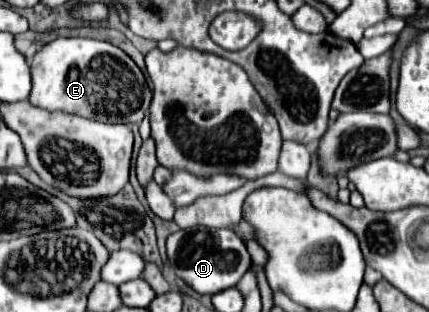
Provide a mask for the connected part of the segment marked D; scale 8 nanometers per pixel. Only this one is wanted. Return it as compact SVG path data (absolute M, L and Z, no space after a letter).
M225 228L177 230L167 238L167 254L173 272L199 294L213 296L225 288L231 288L251 268L251 256L245 242L233 230Z

